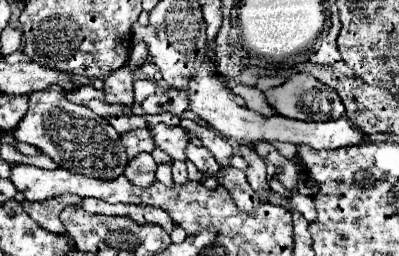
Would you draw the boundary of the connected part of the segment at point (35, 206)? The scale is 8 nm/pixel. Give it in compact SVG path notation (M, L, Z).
M68 194L68 196L56 196L52 200L42 200L42 202L22 202L24 212L28 212L28 216L32 220L36 220L36 224L40 224L44 230L48 232L56 232L56 234L66 234L58 214L64 206L68 204L80 204L80 198L76 194Z

